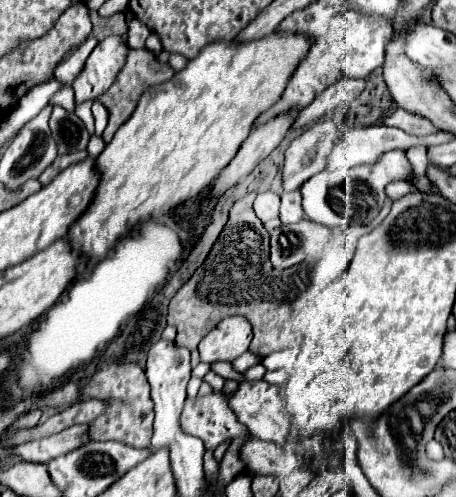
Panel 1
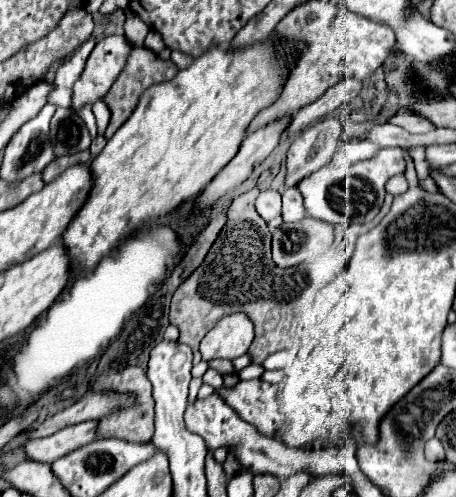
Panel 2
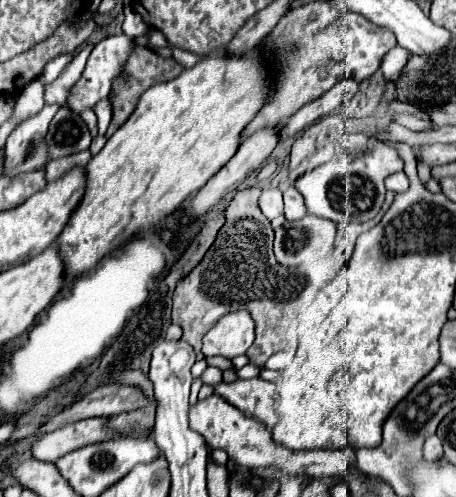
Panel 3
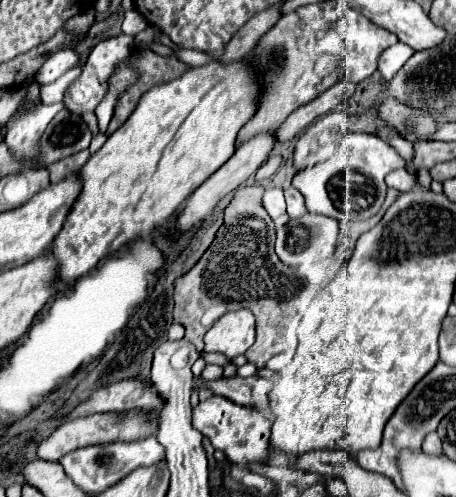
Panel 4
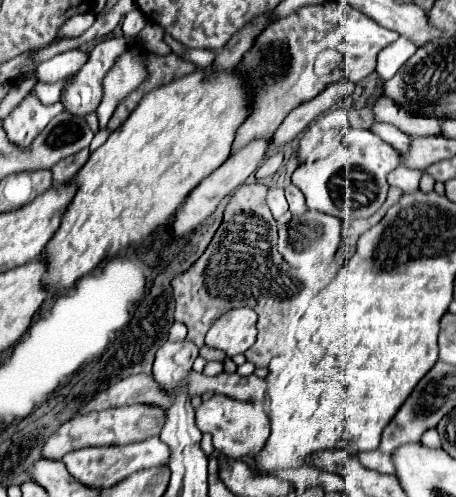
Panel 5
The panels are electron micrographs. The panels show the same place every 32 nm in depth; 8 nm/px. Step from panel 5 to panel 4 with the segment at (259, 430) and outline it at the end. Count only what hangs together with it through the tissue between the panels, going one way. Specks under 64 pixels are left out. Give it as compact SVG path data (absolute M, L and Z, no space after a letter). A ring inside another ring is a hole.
M210 396L208 400L200 402L196 408L192 408L192 426L202 432L210 440L210 444L216 450L224 450L228 460L234 464L266 464L268 462L268 448L270 448L270 424L268 420L252 410L238 406L222 396Z

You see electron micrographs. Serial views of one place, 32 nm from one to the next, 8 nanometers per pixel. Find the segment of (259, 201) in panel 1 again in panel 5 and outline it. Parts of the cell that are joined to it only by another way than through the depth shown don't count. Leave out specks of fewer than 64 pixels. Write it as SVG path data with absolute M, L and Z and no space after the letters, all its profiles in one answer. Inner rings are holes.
M270 188L268 196L266 196L266 204L268 204L268 208L270 208L274 218L280 218L288 210L288 202L284 198L284 190L282 188Z

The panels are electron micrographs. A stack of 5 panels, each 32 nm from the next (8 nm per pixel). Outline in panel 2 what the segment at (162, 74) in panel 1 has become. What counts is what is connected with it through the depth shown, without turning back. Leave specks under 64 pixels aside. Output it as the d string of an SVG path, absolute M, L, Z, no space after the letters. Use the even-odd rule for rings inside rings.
M132 48L124 70L122 70L120 76L116 78L116 82L112 84L112 88L108 90L108 94L102 98L102 100L106 102L106 106L110 108L110 114L112 114L110 124L108 124L106 132L104 132L104 138L110 140L110 138L114 136L114 132L130 118L130 114L134 112L134 108L136 108L136 104L138 104L140 94L142 94L146 88L150 88L152 84L160 84L160 82L172 80L172 78L176 76L176 72L178 72L178 68L176 68L170 60L160 60L152 50L148 50L148 48Z

